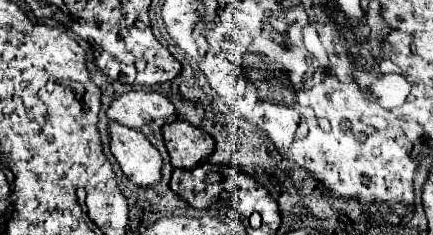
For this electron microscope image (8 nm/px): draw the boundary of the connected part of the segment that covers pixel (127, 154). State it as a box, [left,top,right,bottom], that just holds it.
[108,121,162,187]

